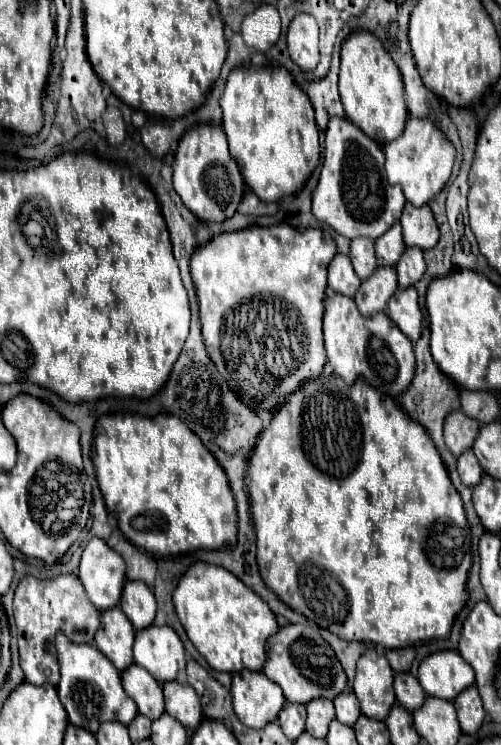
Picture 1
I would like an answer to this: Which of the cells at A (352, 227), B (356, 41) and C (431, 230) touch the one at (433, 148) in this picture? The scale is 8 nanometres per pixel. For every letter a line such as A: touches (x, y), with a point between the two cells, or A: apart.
A: touches (387, 176)
B: touches (399, 134)
C: touches (416, 205)

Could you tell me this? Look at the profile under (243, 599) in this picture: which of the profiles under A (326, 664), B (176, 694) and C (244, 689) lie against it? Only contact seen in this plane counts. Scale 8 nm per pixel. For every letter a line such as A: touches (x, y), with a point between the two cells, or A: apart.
A: touches (266, 648)
B: apart
C: touches (247, 669)

